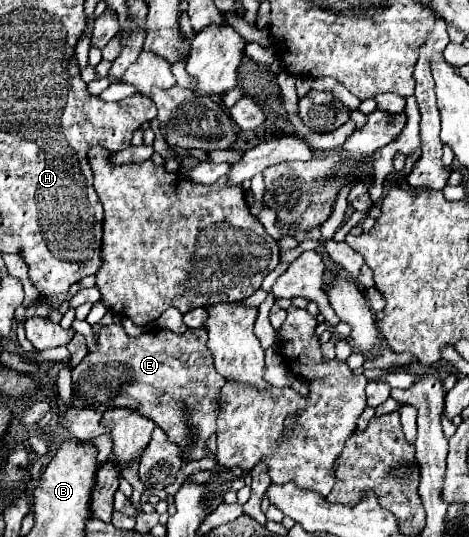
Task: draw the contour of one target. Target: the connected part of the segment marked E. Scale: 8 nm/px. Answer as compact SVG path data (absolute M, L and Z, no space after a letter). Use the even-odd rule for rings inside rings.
M123 325L101 327L97 349L89 351L71 371L73 405L91 407L101 413L115 407L129 407L167 431L169 441L179 447L185 461L209 457L207 439L217 433L215 421L225 383L221 383L211 351L205 345L205 329L187 329L179 335L155 327L139 337L129 337Z

